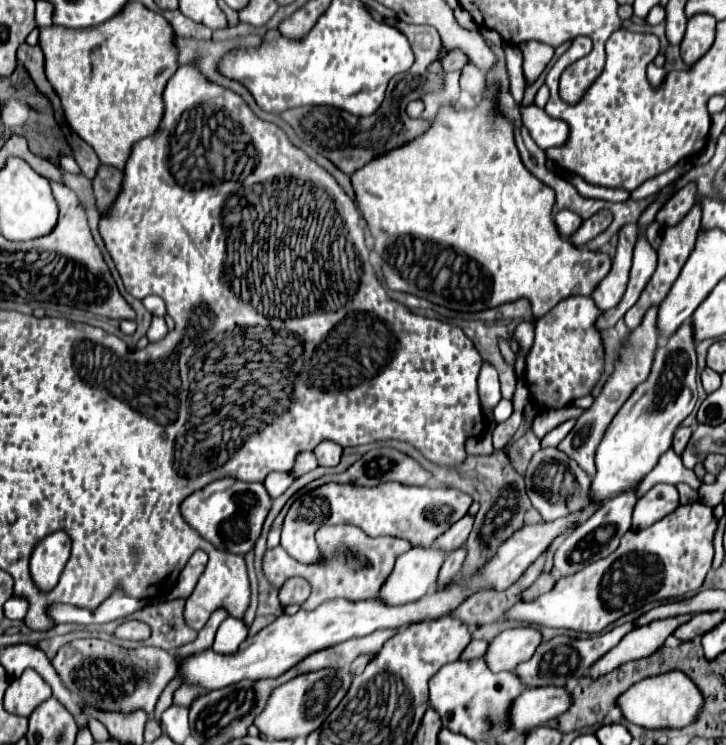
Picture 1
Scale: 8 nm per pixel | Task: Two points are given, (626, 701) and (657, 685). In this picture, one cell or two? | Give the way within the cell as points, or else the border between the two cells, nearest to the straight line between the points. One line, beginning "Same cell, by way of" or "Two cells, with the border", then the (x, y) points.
Same cell, by way of (641, 701)

